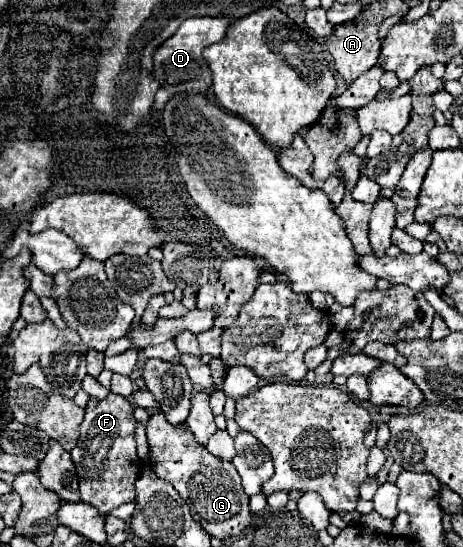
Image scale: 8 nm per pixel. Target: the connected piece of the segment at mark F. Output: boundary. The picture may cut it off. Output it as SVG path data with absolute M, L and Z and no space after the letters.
M110 392L108 399L90 399L86 415L80 425L80 437L76 447L70 451L72 461L80 479L80 497L84 503L96 507L102 515L126 501L134 501L134 481L140 473L138 455L134 443L134 407L124 397Z

